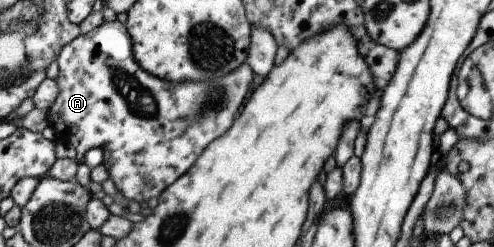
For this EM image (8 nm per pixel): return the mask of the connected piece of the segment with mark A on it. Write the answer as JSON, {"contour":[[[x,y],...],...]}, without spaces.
{"contour":[[[103,21],[99,26],[96,26],[88,33],[80,33],[73,40],[70,40],[60,51],[57,61],[57,76],[56,85],[58,86],[58,93],[53,101],[53,104],[47,110],[47,122],[53,128],[56,138],[61,142],[67,142],[76,152],[76,160],[78,163],[83,162],[83,154],[90,148],[100,148],[102,152],[102,163],[107,171],[108,178],[113,182],[116,190],[127,198],[127,200],[135,200],[139,202],[141,200],[149,200],[149,198],[155,198],[161,194],[162,190],[165,190],[171,183],[174,183],[183,173],[188,171],[188,168],[194,163],[201,151],[218,136],[221,136],[228,128],[237,115],[241,112],[243,106],[243,100],[249,92],[249,84],[253,80],[253,72],[247,65],[247,62],[240,64],[235,72],[231,72],[229,76],[223,76],[221,80],[206,81],[205,83],[196,82],[191,83],[170,83],[150,75],[145,72],[132,57],[132,50],[130,45],[130,38],[127,34],[126,26],[117,21],[107,22]]]}

